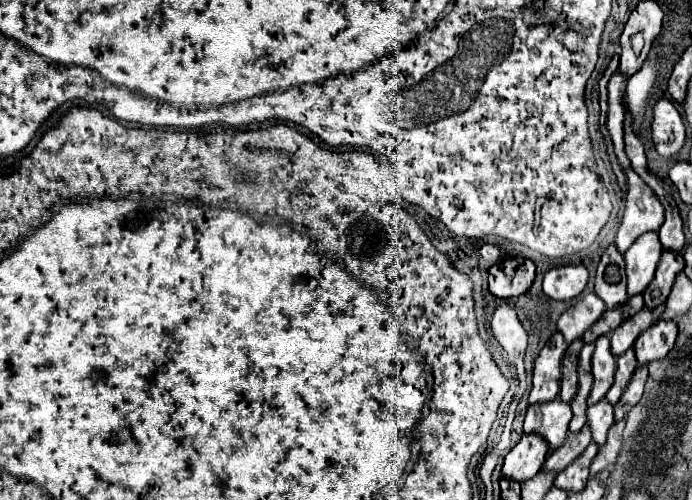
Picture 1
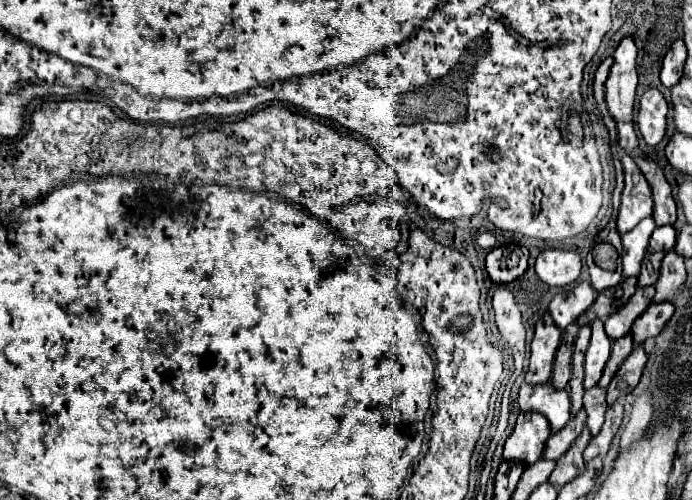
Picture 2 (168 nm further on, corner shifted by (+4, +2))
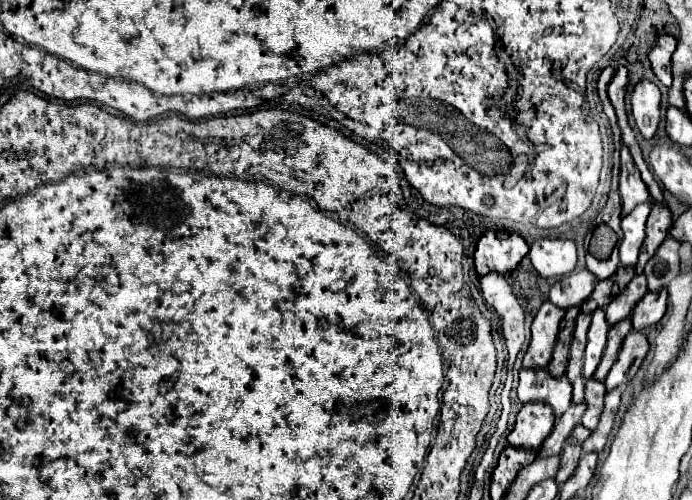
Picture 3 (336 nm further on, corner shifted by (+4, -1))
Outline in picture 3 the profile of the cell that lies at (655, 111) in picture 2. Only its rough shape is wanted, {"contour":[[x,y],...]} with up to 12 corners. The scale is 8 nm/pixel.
{"contour":[[640,81],[632,93],[632,115],[644,139],[660,121],[660,89]]}

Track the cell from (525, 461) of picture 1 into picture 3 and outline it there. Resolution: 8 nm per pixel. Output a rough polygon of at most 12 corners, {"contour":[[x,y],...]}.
{"contour":[[526,403],[508,443],[538,451],[554,415],[544,403]]}

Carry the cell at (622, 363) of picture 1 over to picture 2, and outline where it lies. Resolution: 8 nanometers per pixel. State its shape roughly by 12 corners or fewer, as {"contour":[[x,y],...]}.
{"contour":[[632,336],[612,342],[610,360],[604,366],[600,388],[608,388],[618,366],[634,348]]}

